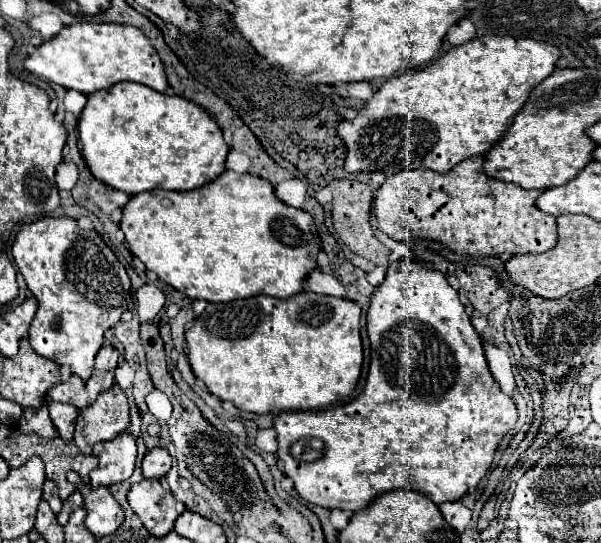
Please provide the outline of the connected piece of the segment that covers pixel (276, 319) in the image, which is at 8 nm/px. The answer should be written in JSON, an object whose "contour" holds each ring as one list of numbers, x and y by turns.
{"contour":[[301,291,289,299,255,295,229,303,209,303,185,333,187,359,193,373,205,381,209,393,221,401,235,403,241,411,261,415,323,409,349,397,359,381,363,363,359,317,361,307,357,303,309,291]]}

